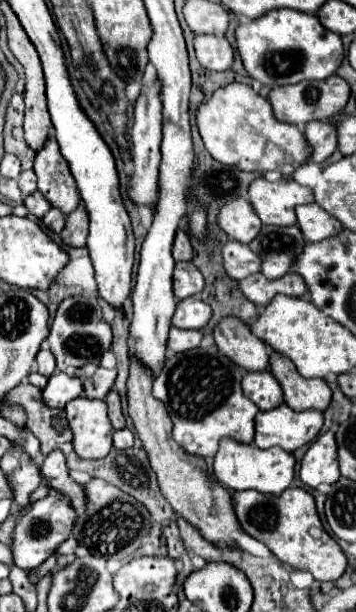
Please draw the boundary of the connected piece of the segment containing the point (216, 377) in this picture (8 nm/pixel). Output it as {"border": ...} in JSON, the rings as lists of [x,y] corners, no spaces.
{"border":[[[202,345],[166,359],[162,373],[154,379],[152,395],[166,405],[174,423],[172,437],[188,453],[214,457],[222,437],[230,437],[238,443],[252,443],[258,407],[242,393],[242,375],[244,369],[232,363],[214,345]]]}

